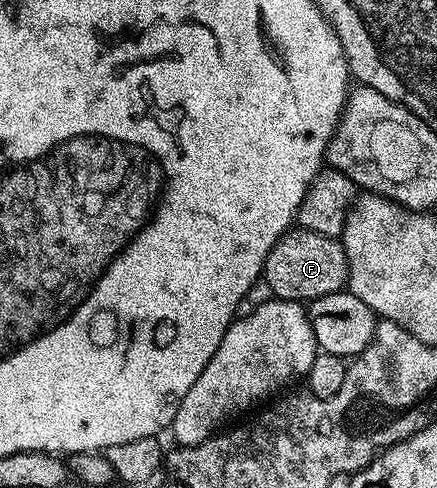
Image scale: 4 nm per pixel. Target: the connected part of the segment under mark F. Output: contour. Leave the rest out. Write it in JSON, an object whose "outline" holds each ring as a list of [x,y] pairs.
{"outline":[[[289,229],[269,249],[269,257],[265,257],[262,282],[269,285],[272,296],[296,301],[310,301],[317,297],[325,297],[329,293],[337,293],[347,287],[347,258],[343,252],[343,244],[339,239],[330,239],[321,233]]]}

